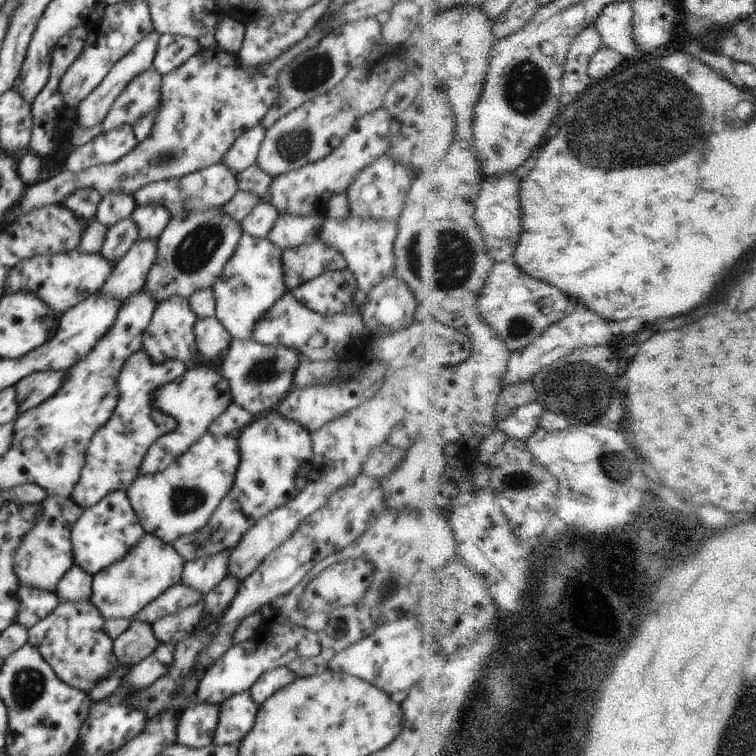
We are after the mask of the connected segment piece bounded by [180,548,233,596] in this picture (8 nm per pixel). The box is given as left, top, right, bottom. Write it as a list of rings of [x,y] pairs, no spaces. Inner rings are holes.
[[[225,549],[220,554],[212,554],[184,564],[181,582],[186,587],[194,588],[204,595],[211,592],[219,584],[229,570],[232,549]]]

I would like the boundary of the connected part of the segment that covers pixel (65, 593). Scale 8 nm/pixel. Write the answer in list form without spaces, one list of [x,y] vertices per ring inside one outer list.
[[[74,564],[56,584],[55,594],[59,603],[89,600],[92,591],[92,575]]]

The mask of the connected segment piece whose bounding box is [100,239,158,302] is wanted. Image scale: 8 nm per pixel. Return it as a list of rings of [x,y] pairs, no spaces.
[[[140,239],[115,262],[112,273],[100,293],[121,302],[139,292],[157,258],[157,240]]]

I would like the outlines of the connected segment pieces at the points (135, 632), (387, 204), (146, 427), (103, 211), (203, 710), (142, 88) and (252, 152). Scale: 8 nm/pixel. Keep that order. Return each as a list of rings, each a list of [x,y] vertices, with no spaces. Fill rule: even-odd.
[[[131,620],[130,627],[113,640],[113,654],[120,665],[134,667],[160,645],[149,623]]]
[[[384,154],[375,160],[374,163],[364,168],[356,179],[349,185],[346,191],[350,202],[350,214],[359,218],[376,220],[396,220],[406,204],[406,190],[410,188],[410,182],[415,178],[414,170],[398,164],[390,156]]]
[[[140,348],[134,352],[122,366],[115,378],[118,392],[117,406],[110,419],[92,436],[85,451],[85,464],[80,472],[78,483],[70,495],[80,507],[95,506],[108,494],[115,491],[127,491],[139,474],[139,465],[148,446],[166,432],[176,428],[176,422],[162,412],[150,406],[150,390],[180,377],[186,370],[186,364],[175,359],[162,363],[155,362]]]
[[[110,192],[102,196],[94,220],[110,228],[119,221],[131,217],[137,206],[132,194]]]
[[[194,698],[178,722],[178,744],[192,749],[211,746],[220,714],[218,704],[204,704]]]
[[[154,68],[128,82],[101,123],[104,133],[125,123],[136,123],[147,112],[162,104],[161,87],[161,75]]]
[[[256,124],[247,129],[226,152],[222,162],[230,171],[238,174],[256,163],[261,143],[264,141],[266,129]]]

